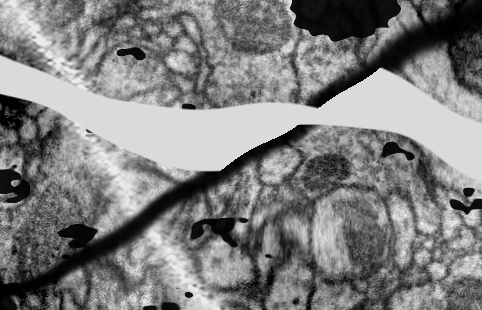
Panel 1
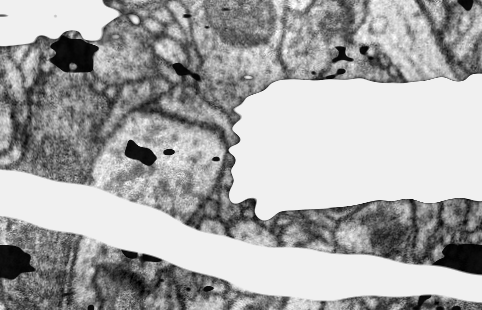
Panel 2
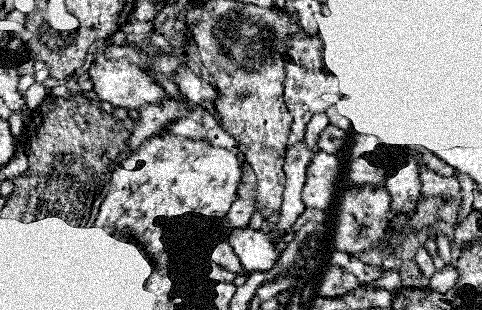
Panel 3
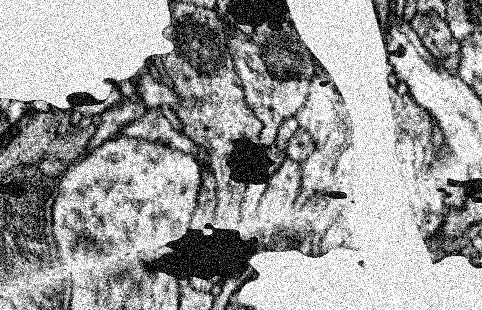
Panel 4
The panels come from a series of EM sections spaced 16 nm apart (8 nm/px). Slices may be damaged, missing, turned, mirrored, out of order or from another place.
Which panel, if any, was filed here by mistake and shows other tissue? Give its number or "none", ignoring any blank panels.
none

